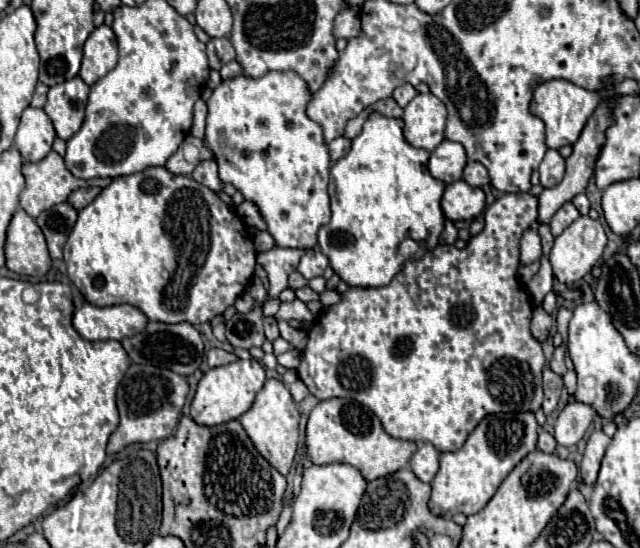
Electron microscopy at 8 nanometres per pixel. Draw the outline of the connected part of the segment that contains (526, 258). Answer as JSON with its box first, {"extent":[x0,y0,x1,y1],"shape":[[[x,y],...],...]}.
{"extent":[520,227,542,265],"shape":[[[530,227],[522,239],[520,239],[520,263],[530,265],[542,257],[542,247],[540,247],[540,237],[536,227]]]}

